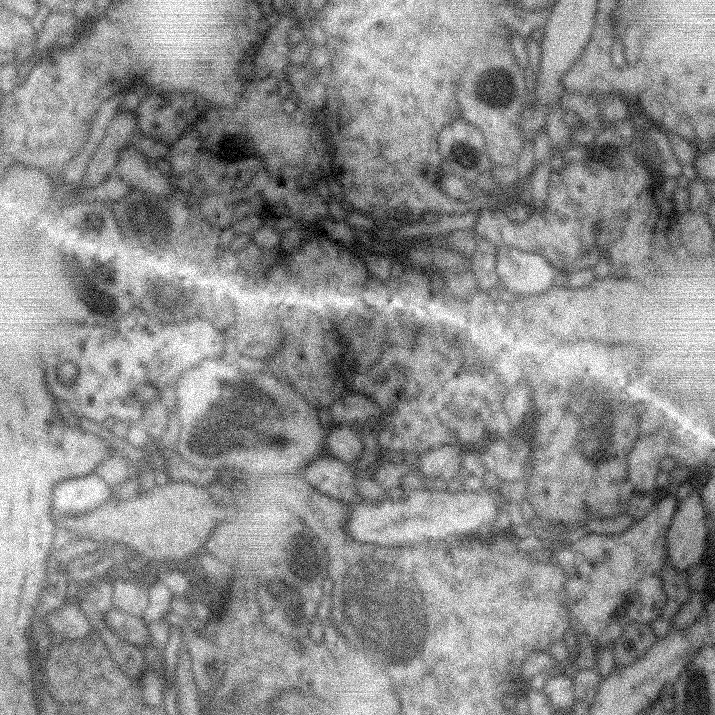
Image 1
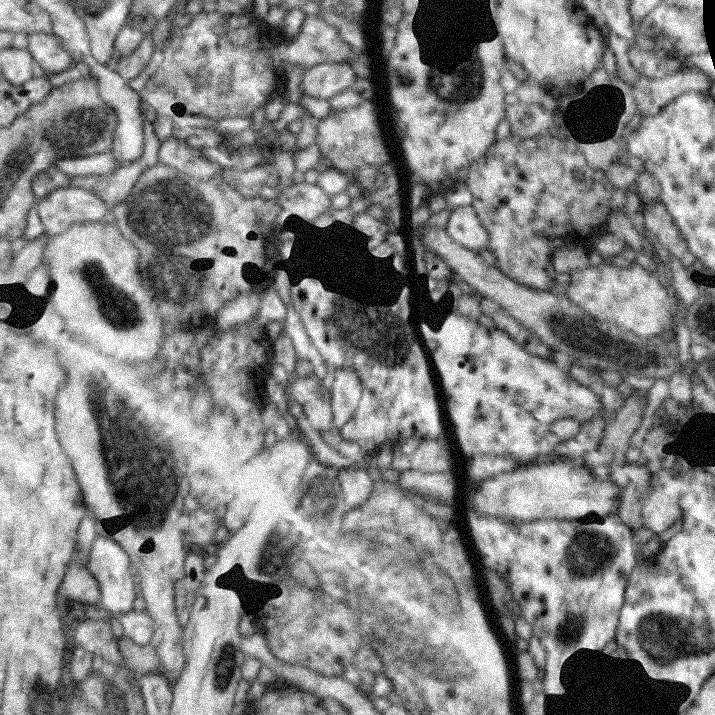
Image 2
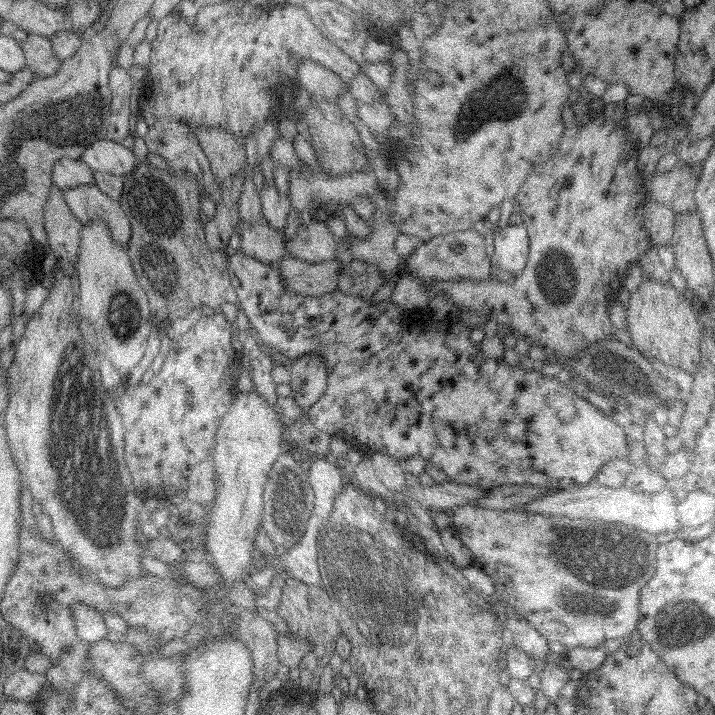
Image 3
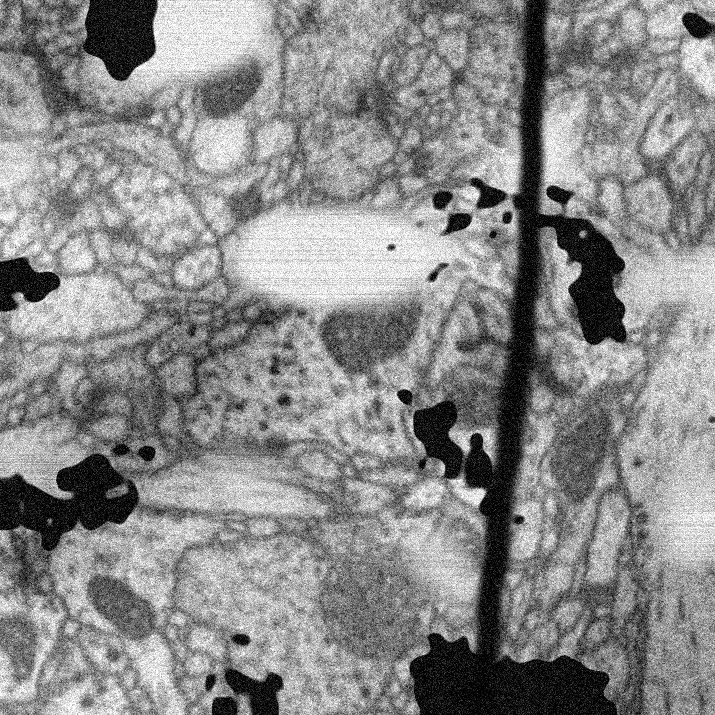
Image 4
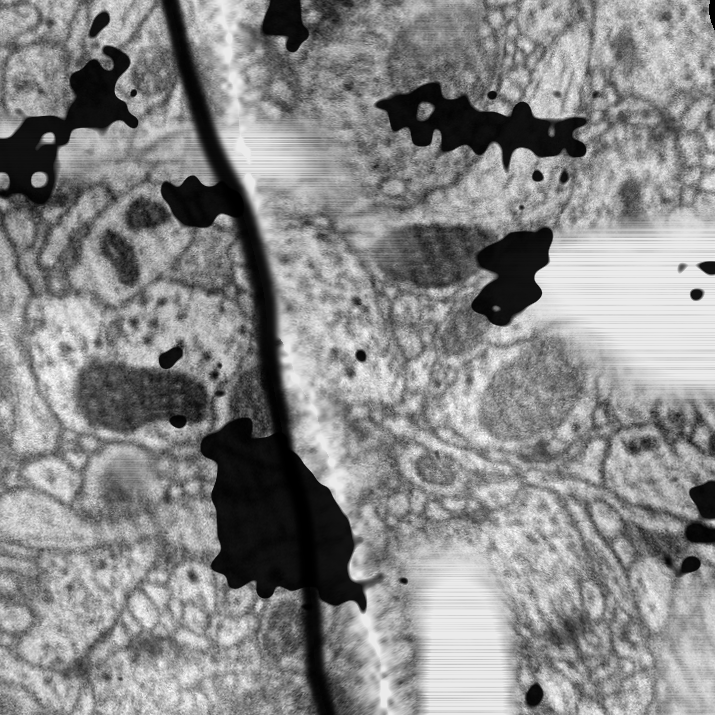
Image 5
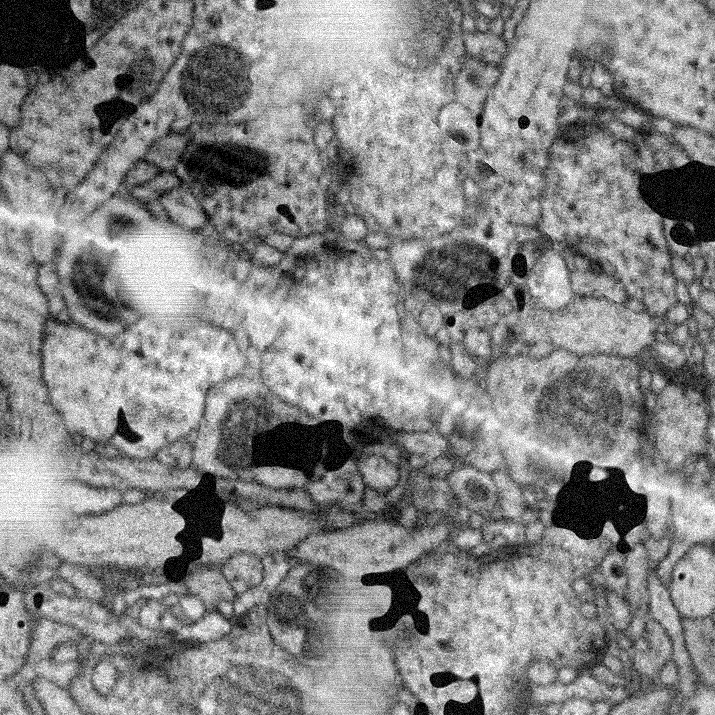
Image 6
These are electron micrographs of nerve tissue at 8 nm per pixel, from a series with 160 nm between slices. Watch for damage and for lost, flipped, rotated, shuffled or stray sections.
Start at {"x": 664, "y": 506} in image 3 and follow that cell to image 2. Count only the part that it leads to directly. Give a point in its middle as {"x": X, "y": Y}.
{"x": 566, "y": 491}

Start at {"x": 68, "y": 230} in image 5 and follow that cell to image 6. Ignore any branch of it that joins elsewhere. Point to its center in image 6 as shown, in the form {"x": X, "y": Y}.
{"x": 245, "y": 25}

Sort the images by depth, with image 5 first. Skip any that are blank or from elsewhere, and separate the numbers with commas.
5, 6, 1, 4, 2, 3

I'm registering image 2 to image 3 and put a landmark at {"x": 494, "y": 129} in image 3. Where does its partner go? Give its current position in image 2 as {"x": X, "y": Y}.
{"x": 440, "y": 110}

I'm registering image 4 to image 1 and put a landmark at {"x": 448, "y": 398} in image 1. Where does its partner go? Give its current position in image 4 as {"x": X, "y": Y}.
{"x": 285, "y": 394}

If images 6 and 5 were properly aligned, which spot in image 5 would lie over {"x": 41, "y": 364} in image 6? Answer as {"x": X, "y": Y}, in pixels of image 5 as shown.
{"x": 39, "y": 359}

